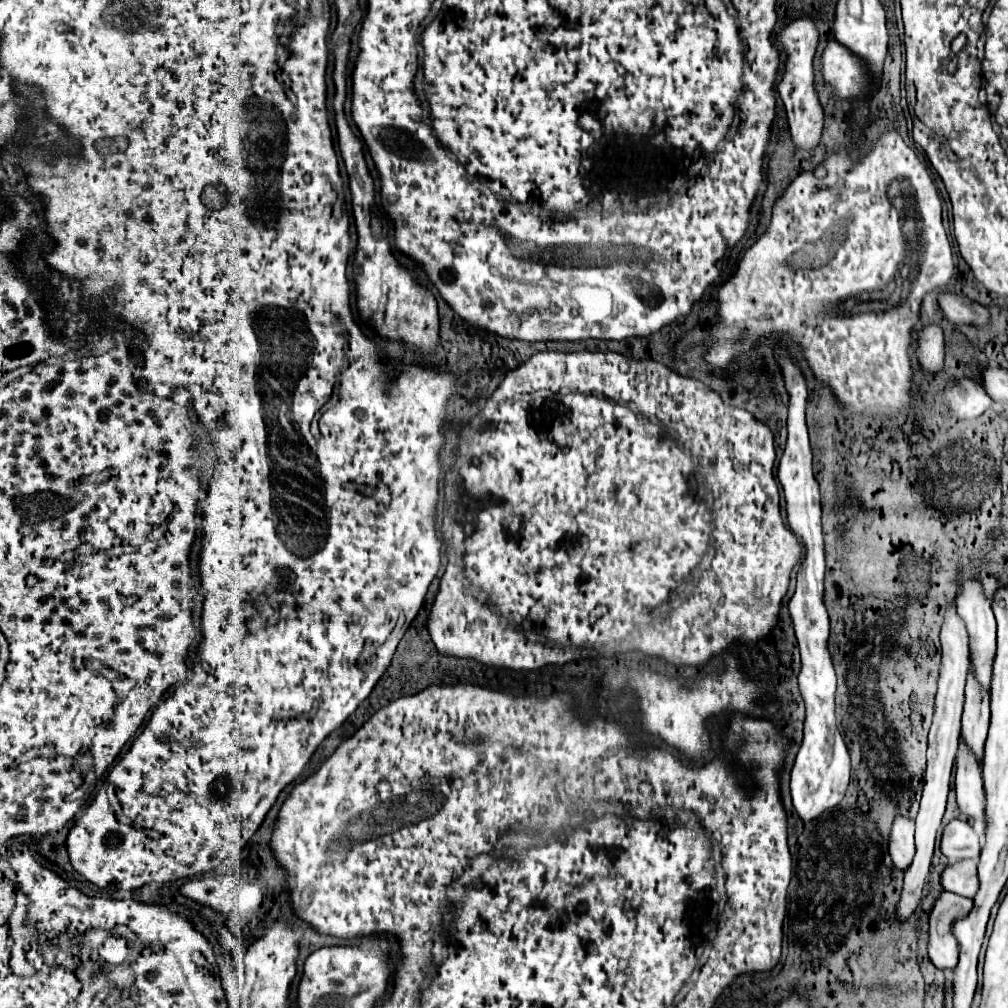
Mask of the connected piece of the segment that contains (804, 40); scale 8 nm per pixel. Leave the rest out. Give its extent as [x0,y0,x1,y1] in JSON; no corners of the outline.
[777,18,823,150]

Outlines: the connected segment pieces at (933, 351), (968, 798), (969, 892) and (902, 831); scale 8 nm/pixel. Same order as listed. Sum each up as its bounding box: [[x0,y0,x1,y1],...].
[[915,324,943,374],[955,740,985,834],[941,858,979,898],[889,816,915,870]]

